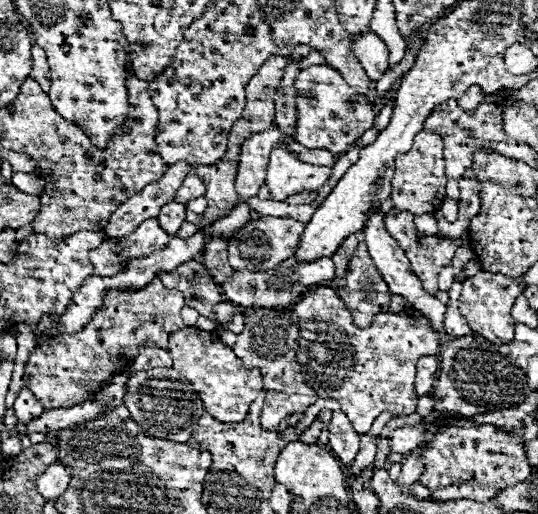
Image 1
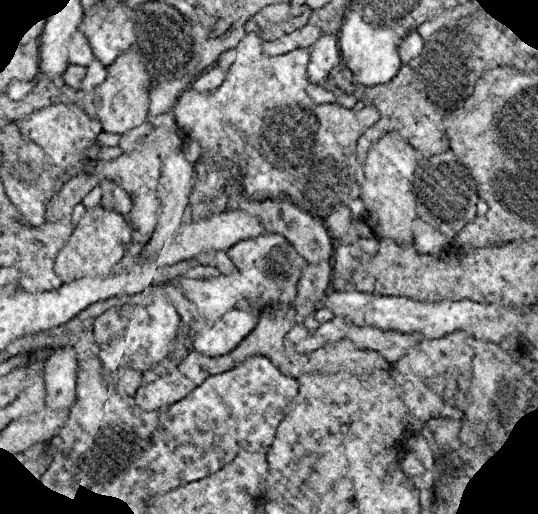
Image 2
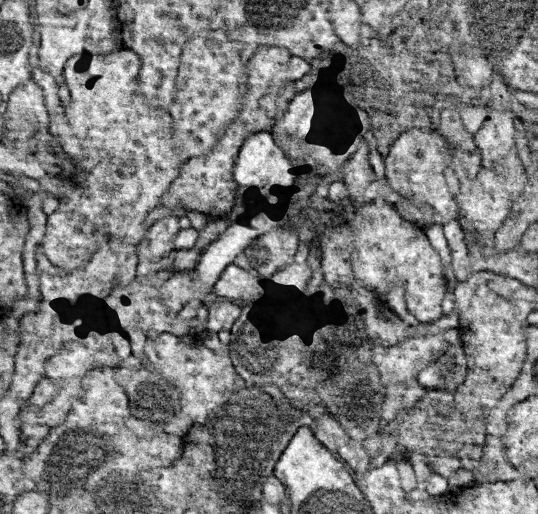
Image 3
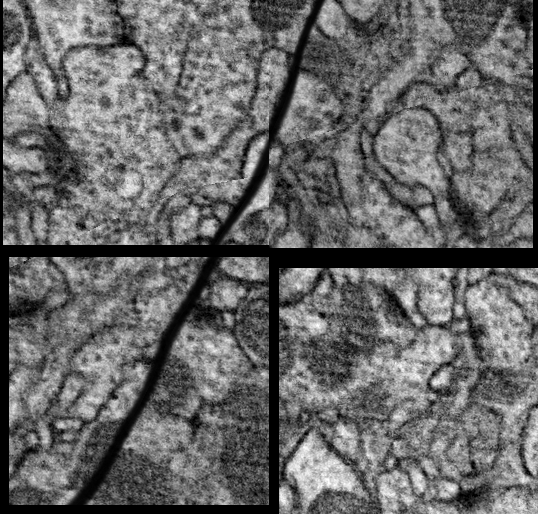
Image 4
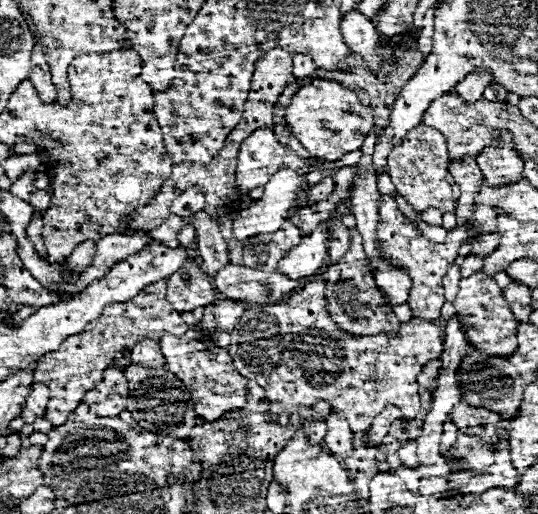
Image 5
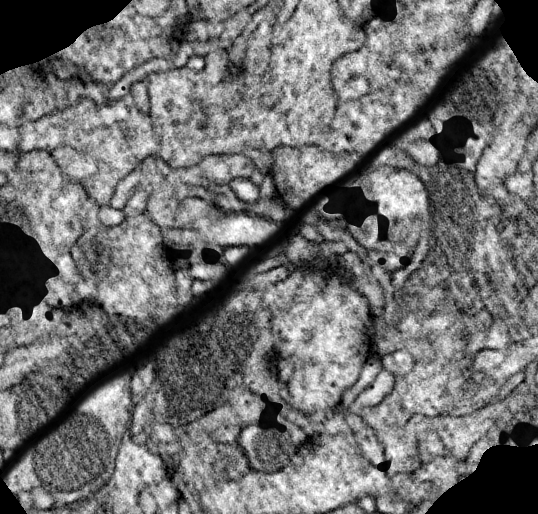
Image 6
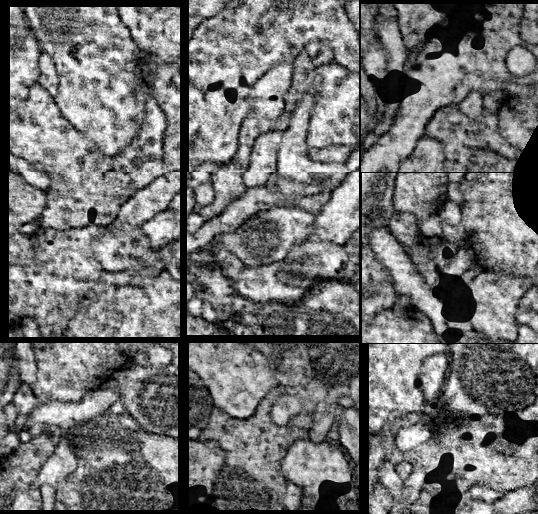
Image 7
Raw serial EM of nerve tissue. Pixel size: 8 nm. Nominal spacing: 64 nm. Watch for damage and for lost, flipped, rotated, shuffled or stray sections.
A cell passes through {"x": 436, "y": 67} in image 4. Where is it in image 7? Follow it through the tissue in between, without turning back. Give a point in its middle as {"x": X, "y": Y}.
{"x": 472, "y": 107}

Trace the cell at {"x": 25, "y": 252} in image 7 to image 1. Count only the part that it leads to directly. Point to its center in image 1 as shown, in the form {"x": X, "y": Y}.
{"x": 1, "y": 249}

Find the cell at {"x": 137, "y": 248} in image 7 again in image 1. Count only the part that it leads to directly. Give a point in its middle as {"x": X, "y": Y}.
{"x": 106, "y": 261}

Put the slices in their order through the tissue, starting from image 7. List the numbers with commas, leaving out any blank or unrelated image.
7, 1, 2, 5, 4, 3, 6

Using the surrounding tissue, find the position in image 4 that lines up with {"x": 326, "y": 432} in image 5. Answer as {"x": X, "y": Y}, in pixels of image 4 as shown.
{"x": 335, "y": 434}

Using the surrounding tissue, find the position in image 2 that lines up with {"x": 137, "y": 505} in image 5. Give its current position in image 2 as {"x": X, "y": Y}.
{"x": 527, "y": 126}

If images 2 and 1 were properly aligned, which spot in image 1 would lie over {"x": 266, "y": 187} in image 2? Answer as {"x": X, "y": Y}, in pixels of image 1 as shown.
{"x": 309, "y": 300}

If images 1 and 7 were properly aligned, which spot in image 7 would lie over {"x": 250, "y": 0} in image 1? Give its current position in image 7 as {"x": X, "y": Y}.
{"x": 259, "y": 0}

